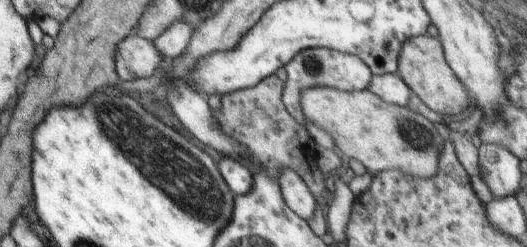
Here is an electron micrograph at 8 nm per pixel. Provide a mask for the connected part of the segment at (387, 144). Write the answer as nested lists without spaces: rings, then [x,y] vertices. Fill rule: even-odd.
[[[331,87],[303,89],[300,104],[304,116],[333,137],[337,148],[349,159],[360,160],[375,176],[389,169],[401,169],[411,176],[430,177],[438,171],[438,156],[444,140],[435,128],[435,120],[411,111],[400,104],[391,104],[373,91],[344,91]]]

